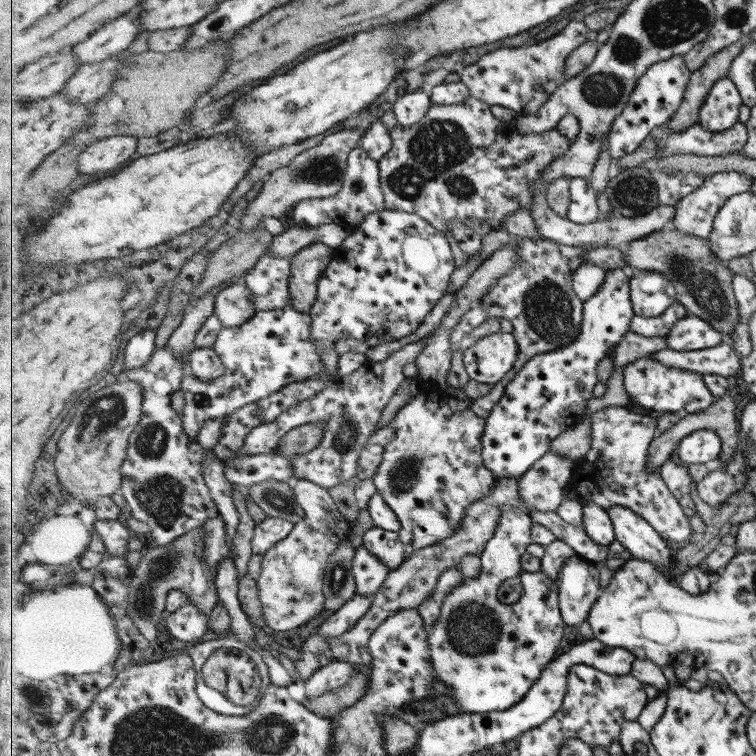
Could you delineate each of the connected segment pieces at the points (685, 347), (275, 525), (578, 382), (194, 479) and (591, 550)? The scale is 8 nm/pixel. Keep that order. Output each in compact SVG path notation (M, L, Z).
M691 315L673 326L667 336L669 349L675 351L703 350L718 346L726 340L721 333L705 320Z
M268 516L261 524L256 526L256 533L252 542L253 554L264 556L280 540L287 538L294 526L295 524L288 520Z
M621 268L607 271L603 287L593 299L584 302L583 326L579 338L567 348L559 348L555 352L539 354L517 373L517 376L507 385L503 398L495 405L495 410L487 418L483 445L485 466L499 478L520 478L533 464L539 462L549 452L553 440L561 436L571 426L579 422L579 416L586 415L588 404L593 399L593 390L600 382L598 366L611 349L616 349L625 335L631 331L631 319L636 316L631 300L630 277Z
M165 345L157 348L147 365L126 370L129 380L143 385L144 411L129 439L128 456L121 467L120 490L130 504L132 516L150 527L158 546L173 544L209 519L221 516L205 476L206 460L219 458L213 450L197 454L197 448L189 448L193 439L184 431L183 416L172 405L174 392L180 390L185 377L190 377L189 365L190 361L177 359Z
M533 512L532 521L541 523L554 532L557 540L565 541L577 556L593 562L604 564L613 555L610 545L595 542L585 530L585 527L575 526L563 520L563 517L556 512Z

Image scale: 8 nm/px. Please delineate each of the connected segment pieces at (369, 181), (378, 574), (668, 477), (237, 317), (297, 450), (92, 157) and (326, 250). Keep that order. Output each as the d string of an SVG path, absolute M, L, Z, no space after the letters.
M360 146L349 153L343 190L335 197L302 200L291 210L289 218L292 221L292 226L302 226L303 228L316 228L322 224L333 223L360 225L369 213L385 209L386 202L381 186L380 163L371 158L369 152Z
M364 545L354 559L354 575L358 594L375 595L392 570L379 557L371 555Z
M669 459L660 469L670 491L680 500L685 514L689 517L695 516L697 508L695 508L695 500L691 494L692 474L690 468L687 465L675 464L675 460Z
M245 282L227 287L217 295L215 315L227 328L241 326L256 316L251 290Z
M311 423L291 429L280 440L278 453L293 458L295 455L311 452L319 446L324 429L321 423Z
M112 136L94 142L78 158L79 175L99 179L121 168L137 152L139 143L136 136Z
M317 243L300 250L292 261L289 288L289 307L297 312L309 314L318 298L318 286L335 254L327 244Z

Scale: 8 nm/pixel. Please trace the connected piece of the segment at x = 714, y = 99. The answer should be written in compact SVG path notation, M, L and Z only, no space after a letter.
M728 76L712 87L700 112L698 124L711 132L723 132L739 123L739 110L744 104L742 94Z

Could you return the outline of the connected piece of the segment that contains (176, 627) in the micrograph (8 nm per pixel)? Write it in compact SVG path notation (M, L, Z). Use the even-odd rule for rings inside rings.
M192 602L169 614L166 618L169 634L181 644L193 645L209 628L209 617L201 613Z

